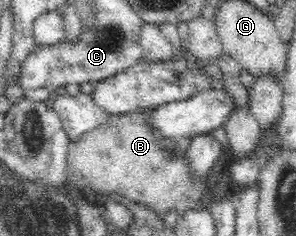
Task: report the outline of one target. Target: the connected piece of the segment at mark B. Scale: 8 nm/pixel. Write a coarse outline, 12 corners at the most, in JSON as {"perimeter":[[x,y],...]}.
{"perimeter":[[157,107],[109,115],[70,141],[68,183],[161,218],[210,211],[237,188],[198,178]]}

